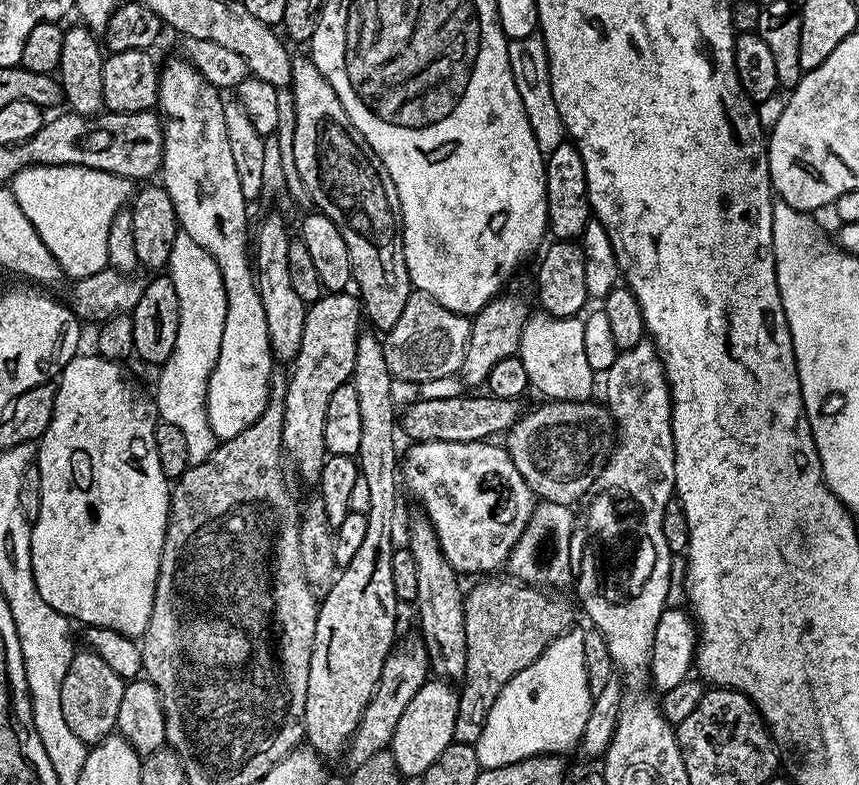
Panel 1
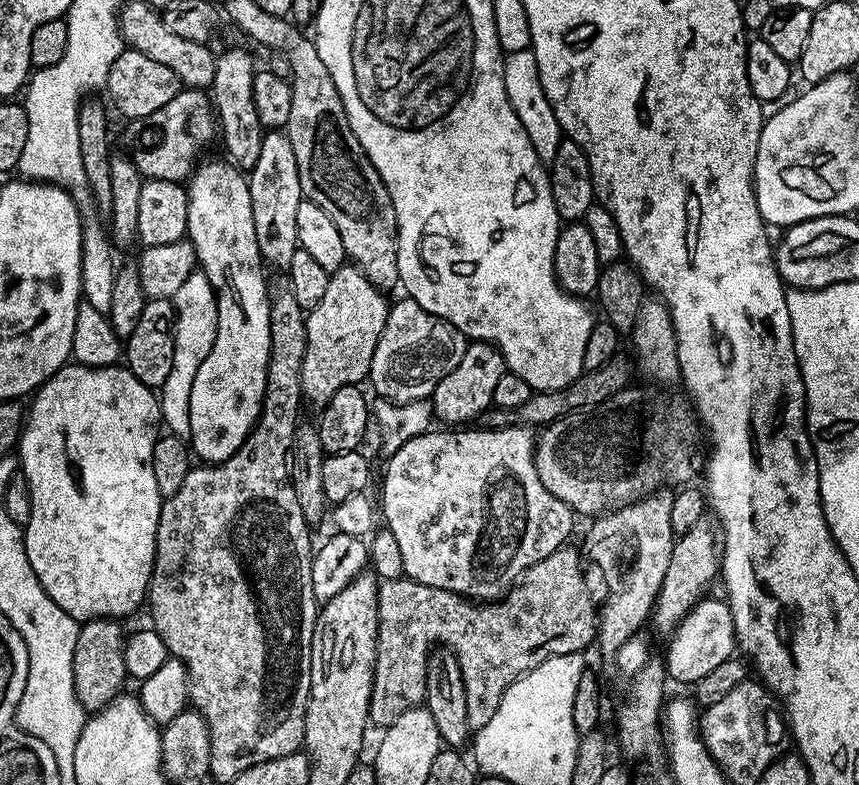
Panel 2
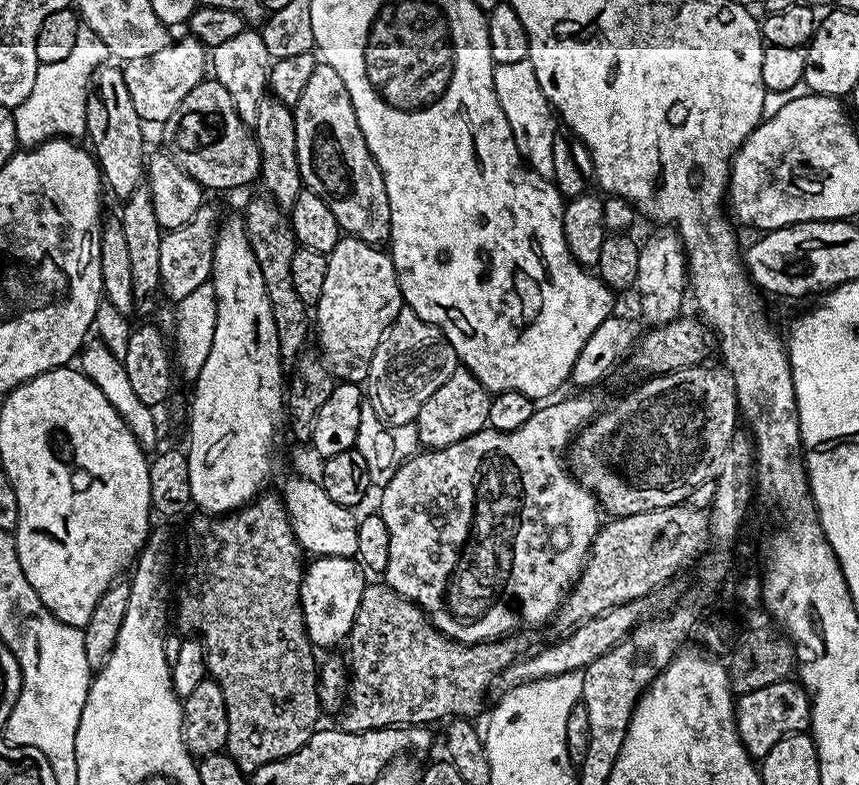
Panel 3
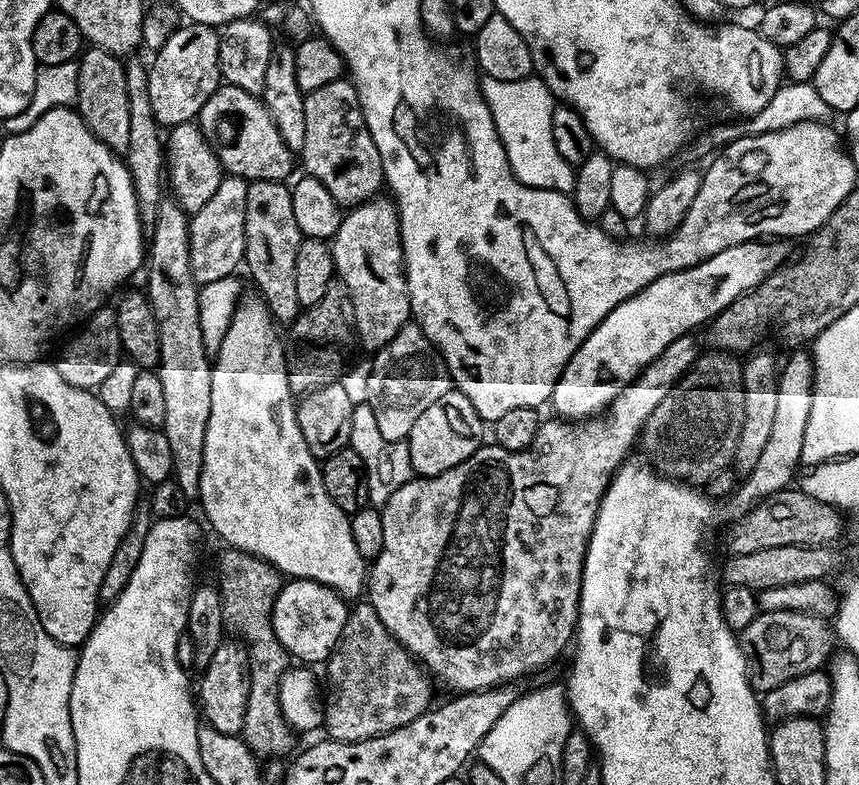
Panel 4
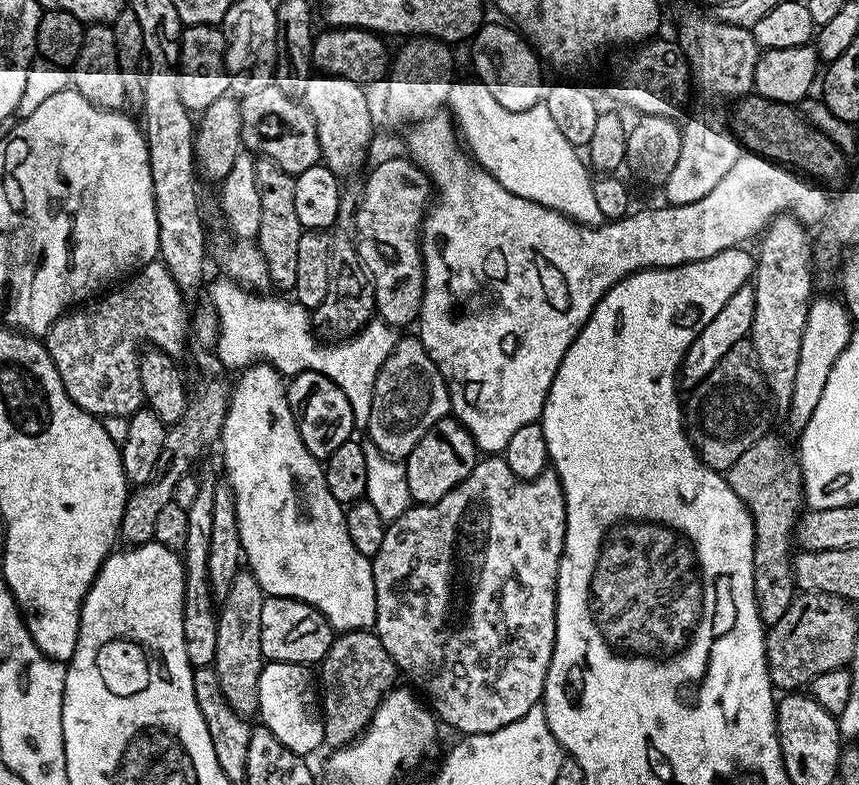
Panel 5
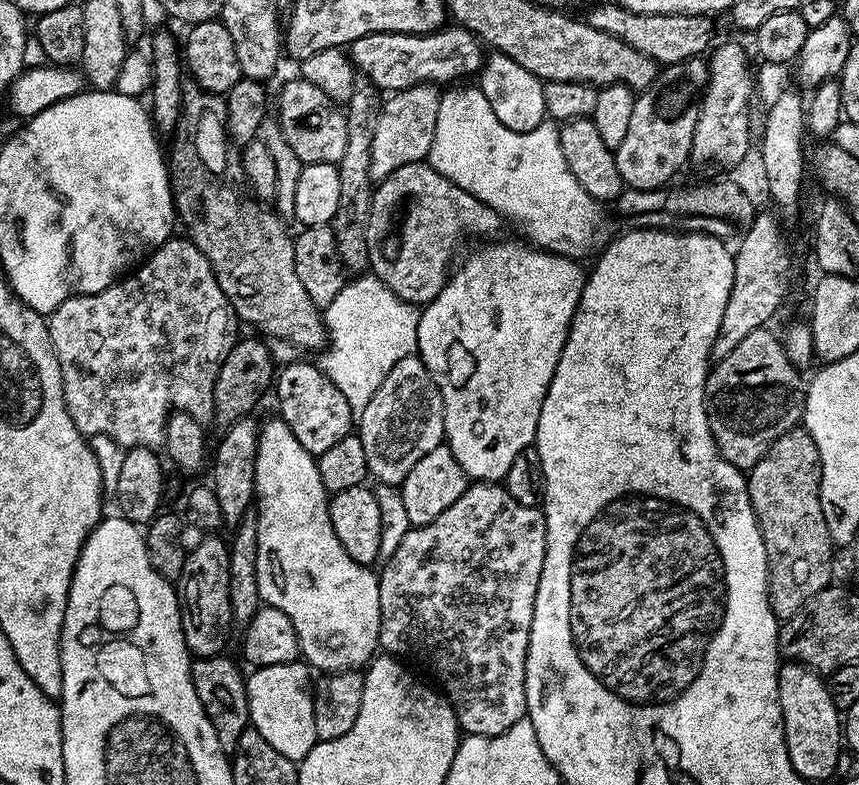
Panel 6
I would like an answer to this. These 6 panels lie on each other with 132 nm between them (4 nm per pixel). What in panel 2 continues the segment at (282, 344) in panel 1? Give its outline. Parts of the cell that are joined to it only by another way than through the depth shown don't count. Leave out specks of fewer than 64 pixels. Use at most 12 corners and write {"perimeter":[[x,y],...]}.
{"perimeter":[[287,131],[246,179],[260,259],[286,270],[305,199]]}

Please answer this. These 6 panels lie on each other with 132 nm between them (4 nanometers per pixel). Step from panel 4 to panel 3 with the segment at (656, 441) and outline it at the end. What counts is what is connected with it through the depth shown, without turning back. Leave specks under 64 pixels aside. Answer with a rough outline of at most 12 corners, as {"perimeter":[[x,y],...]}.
{"perimeter":[[683,368],[597,411],[566,464],[609,517],[685,503],[738,431]]}

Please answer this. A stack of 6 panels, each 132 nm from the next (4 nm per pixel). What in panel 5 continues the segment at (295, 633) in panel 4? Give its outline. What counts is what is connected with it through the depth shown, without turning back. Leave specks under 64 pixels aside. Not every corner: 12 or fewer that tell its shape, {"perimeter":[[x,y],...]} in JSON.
{"perimeter":[[265,596],[265,661],[316,666],[334,630],[314,606]]}

